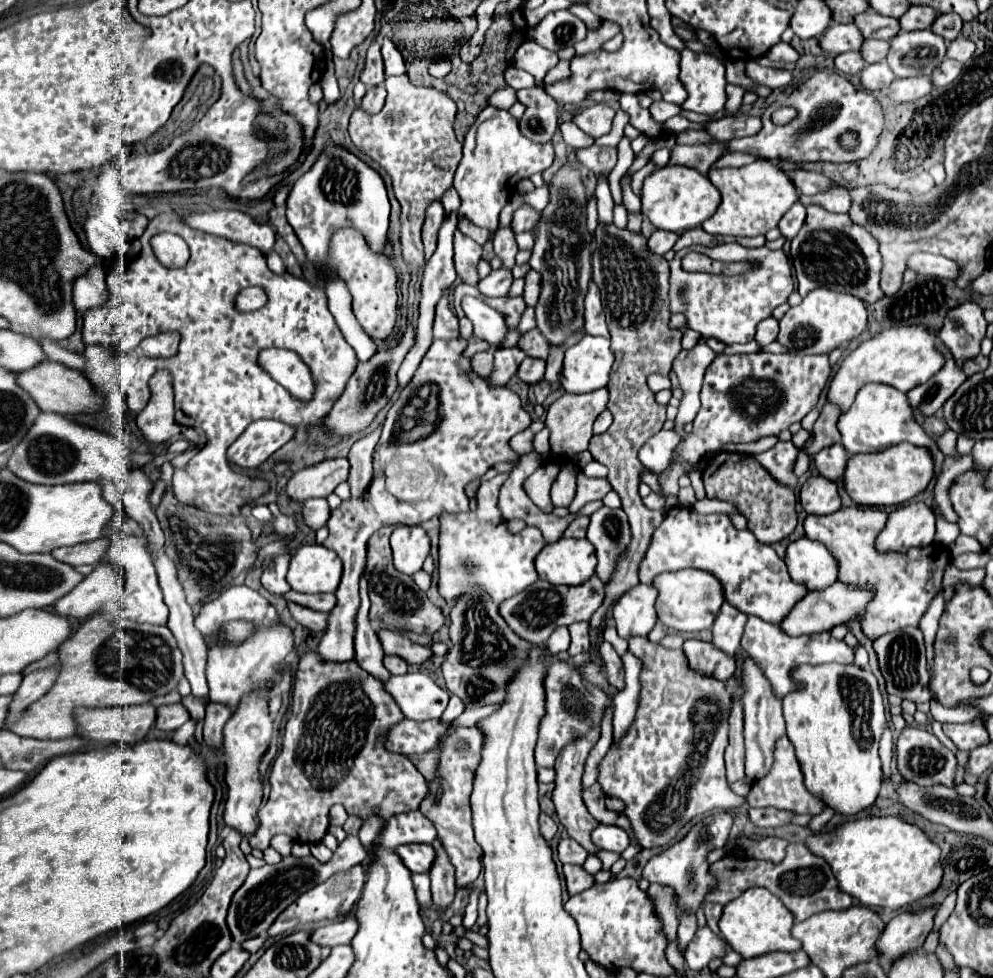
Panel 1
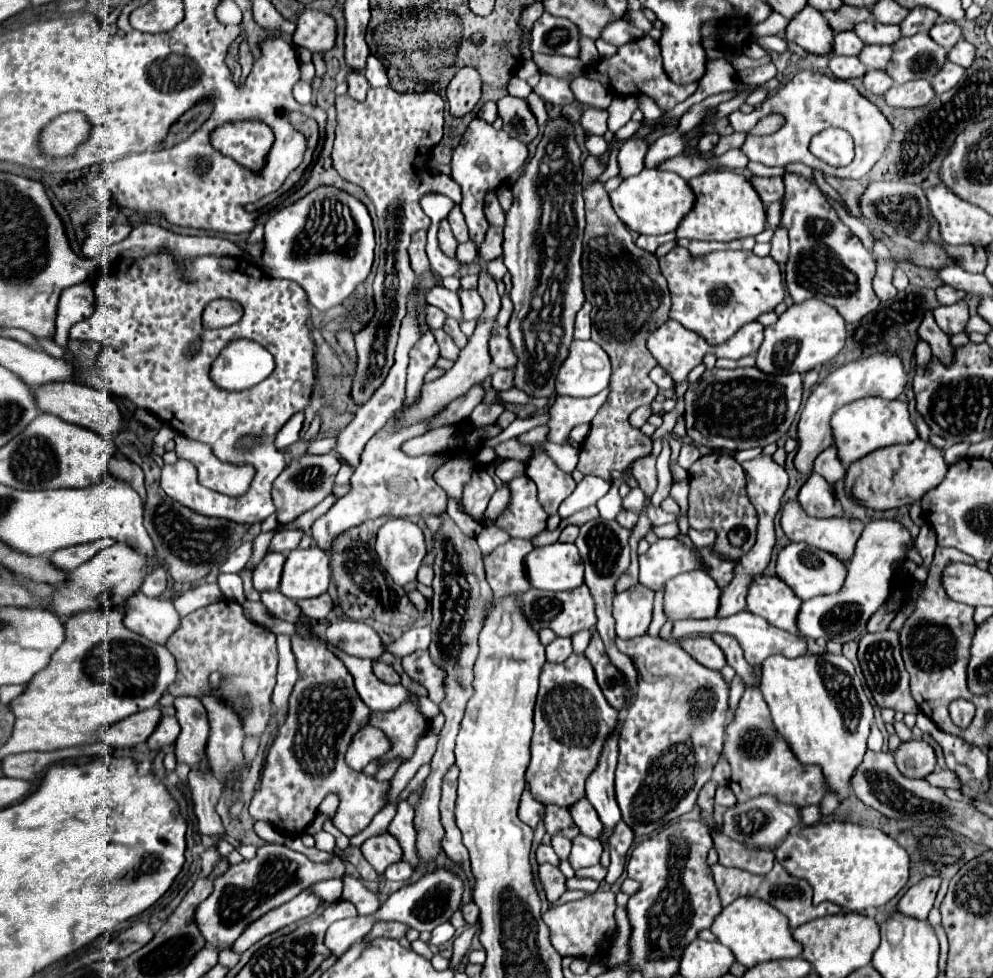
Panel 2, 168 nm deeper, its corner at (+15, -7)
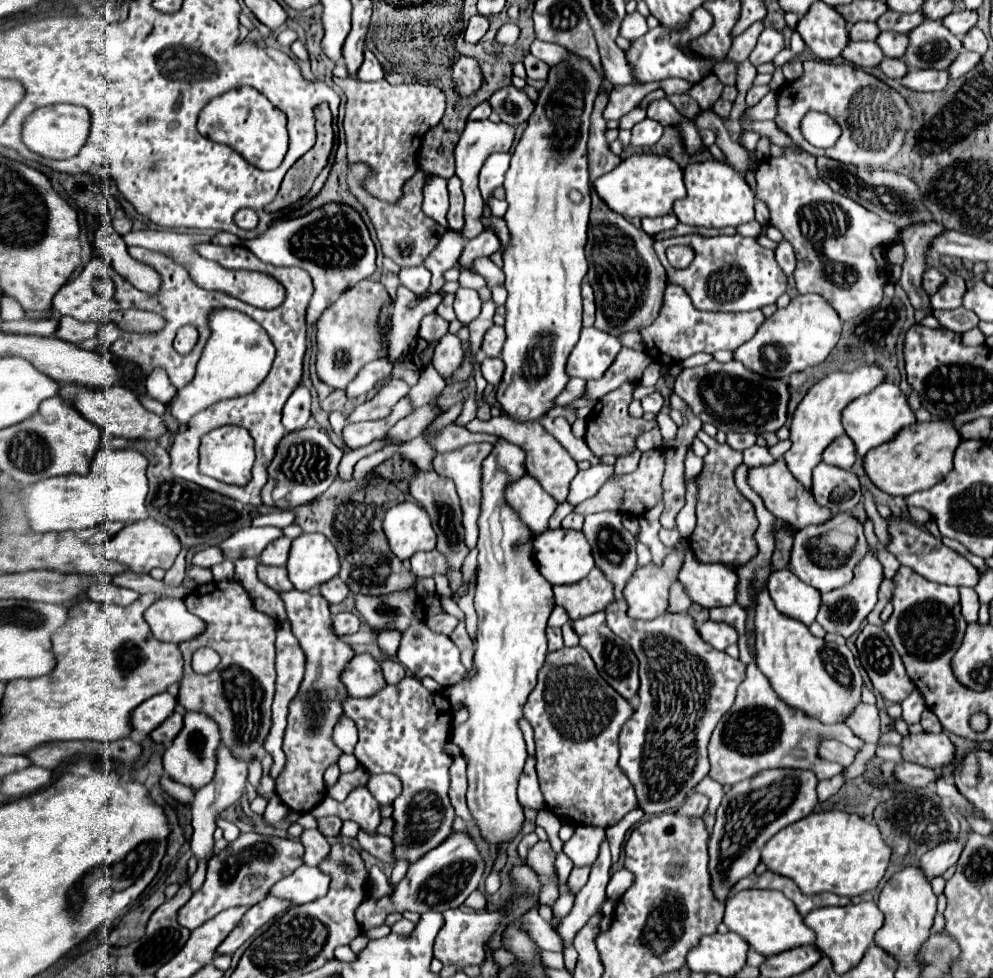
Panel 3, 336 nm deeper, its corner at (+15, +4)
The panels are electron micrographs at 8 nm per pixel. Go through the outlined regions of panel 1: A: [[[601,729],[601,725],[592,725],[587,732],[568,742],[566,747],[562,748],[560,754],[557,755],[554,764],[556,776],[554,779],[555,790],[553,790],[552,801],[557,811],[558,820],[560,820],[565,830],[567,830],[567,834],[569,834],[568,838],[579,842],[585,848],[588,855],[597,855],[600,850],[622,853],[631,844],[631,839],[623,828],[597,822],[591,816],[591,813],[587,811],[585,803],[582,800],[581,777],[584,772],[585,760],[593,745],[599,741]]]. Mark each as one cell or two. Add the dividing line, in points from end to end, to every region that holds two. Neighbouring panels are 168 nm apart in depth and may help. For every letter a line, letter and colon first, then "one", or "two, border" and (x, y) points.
A: two, border (599, 823), (590, 832), (590, 839), (600, 849)

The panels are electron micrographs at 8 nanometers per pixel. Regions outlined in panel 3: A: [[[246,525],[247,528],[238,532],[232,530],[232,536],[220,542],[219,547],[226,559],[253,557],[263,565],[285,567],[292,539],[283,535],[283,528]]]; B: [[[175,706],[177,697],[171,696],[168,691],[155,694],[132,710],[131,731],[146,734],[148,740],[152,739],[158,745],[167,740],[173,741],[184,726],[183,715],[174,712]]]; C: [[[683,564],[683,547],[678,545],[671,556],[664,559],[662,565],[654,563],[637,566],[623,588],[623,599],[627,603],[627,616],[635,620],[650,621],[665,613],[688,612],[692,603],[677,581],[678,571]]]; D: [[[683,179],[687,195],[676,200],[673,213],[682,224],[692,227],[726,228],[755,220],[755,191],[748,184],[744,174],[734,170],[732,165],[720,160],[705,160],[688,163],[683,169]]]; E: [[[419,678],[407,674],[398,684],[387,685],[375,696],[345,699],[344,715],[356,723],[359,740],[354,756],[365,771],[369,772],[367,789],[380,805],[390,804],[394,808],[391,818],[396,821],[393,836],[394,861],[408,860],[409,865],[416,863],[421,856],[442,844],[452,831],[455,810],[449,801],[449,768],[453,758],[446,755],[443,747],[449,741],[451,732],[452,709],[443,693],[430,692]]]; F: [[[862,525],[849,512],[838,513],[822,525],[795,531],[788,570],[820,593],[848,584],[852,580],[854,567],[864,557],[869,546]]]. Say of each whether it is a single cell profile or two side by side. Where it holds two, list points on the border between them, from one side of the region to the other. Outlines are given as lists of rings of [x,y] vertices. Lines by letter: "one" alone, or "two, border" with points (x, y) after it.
A: two, border (283, 535), (274, 539), (259, 554), (259, 558)
B: two, border (174, 712), (160, 723), (147, 735)
C: two, border (676, 581), (668, 588), (667, 612)
D: one
E: two, border (371, 775), (373, 773), (391, 772), (400, 780), (401, 792), (393, 800), (392, 804)
F: one

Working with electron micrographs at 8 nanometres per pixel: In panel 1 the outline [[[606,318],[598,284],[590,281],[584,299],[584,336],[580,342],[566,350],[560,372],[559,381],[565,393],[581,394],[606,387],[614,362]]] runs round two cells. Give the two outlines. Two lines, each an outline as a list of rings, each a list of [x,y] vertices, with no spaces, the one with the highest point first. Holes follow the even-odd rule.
[[[590,281],[584,299],[584,333],[593,337],[610,339],[598,284]]]
[[[584,333],[580,342],[569,347],[560,372],[560,385],[565,393],[581,394],[606,387],[614,355],[610,339]]]

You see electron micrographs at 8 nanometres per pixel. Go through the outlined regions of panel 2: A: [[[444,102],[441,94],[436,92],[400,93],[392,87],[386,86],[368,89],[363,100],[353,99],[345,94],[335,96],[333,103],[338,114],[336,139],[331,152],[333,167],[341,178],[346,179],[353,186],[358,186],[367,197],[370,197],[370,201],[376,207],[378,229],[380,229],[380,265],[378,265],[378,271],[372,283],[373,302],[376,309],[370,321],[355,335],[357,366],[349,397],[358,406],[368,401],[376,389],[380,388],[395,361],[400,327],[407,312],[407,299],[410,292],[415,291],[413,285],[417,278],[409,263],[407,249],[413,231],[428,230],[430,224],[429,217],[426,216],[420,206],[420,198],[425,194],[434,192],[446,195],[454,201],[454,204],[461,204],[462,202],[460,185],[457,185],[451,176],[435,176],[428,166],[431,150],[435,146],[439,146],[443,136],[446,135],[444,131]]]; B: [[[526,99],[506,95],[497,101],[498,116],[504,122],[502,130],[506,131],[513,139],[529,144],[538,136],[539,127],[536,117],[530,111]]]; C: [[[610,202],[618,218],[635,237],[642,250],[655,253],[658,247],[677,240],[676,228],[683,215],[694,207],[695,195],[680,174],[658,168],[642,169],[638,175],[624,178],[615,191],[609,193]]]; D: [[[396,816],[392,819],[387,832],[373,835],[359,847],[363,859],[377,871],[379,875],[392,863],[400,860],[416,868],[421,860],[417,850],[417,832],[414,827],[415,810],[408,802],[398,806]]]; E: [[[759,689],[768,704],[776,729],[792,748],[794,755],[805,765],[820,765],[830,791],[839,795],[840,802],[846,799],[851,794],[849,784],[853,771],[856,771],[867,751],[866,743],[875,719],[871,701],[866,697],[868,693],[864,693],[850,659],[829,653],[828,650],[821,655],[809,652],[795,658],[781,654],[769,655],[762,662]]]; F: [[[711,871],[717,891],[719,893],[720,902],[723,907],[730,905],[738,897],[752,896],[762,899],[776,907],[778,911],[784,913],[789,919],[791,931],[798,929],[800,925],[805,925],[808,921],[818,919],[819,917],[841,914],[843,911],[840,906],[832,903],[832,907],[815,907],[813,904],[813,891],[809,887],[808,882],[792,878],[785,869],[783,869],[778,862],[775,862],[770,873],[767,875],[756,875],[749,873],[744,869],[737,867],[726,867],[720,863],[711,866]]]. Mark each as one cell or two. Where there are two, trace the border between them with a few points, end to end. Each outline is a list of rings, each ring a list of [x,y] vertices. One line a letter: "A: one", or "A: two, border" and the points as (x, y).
A: one
B: one
C: two, border (674, 232), (671, 231), (657, 235), (639, 233), (636, 235)
D: two, border (387, 832), (397, 840), (401, 849), (401, 859)
E: one
F: one

